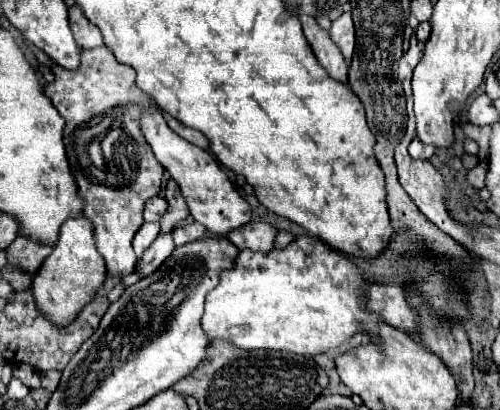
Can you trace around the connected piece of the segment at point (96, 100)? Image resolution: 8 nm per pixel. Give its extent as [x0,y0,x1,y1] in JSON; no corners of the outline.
[43,46,163,276]

